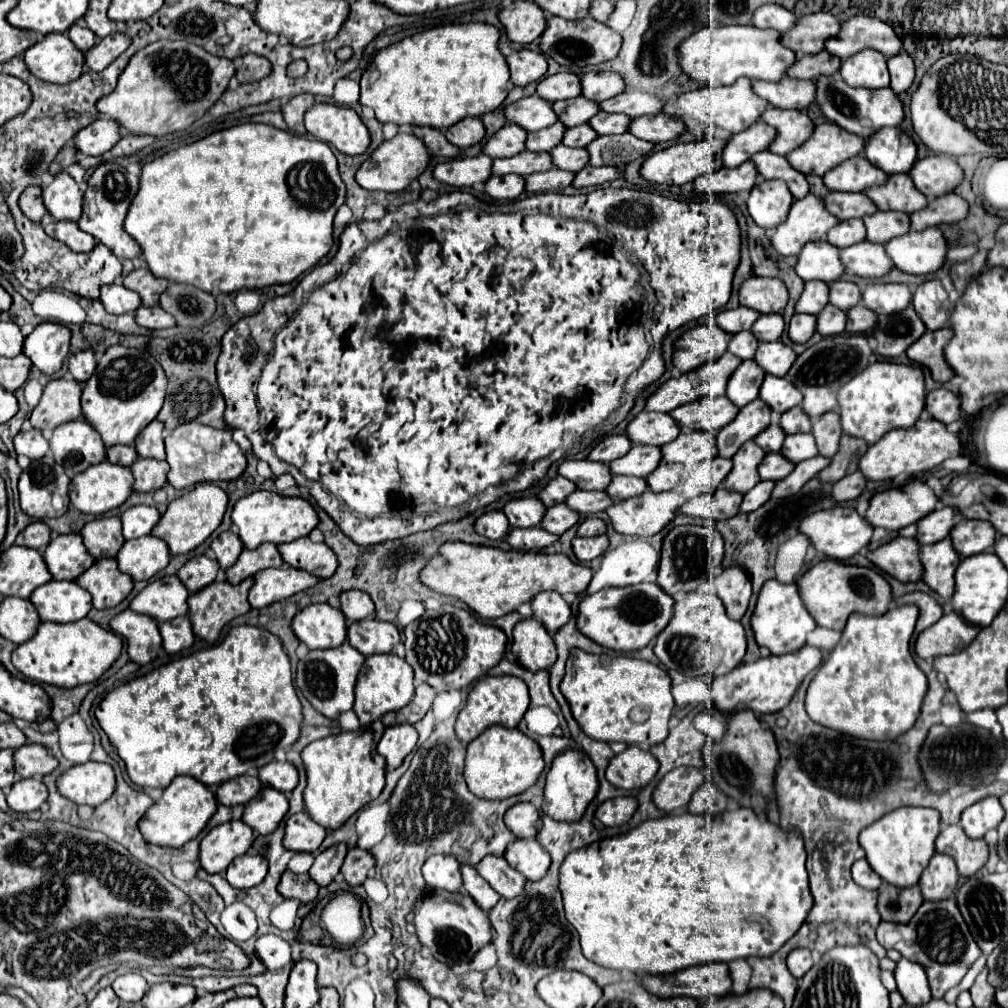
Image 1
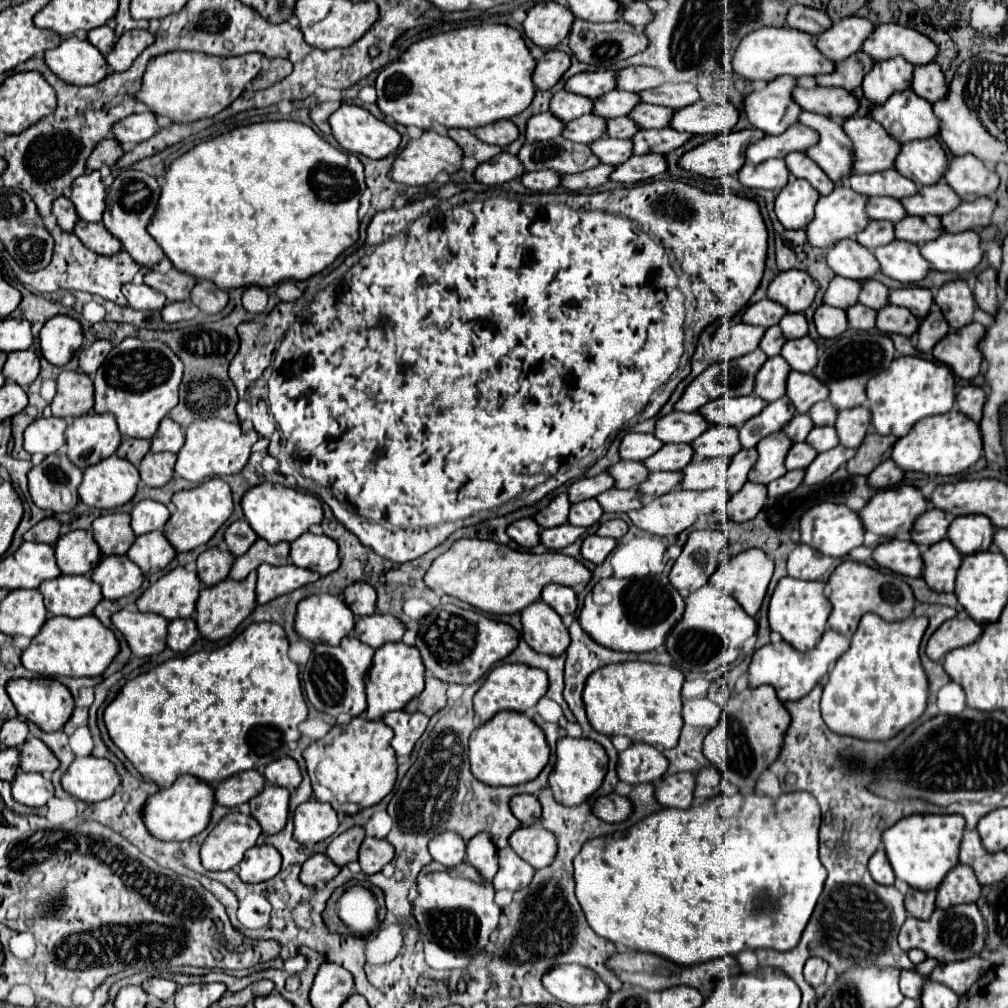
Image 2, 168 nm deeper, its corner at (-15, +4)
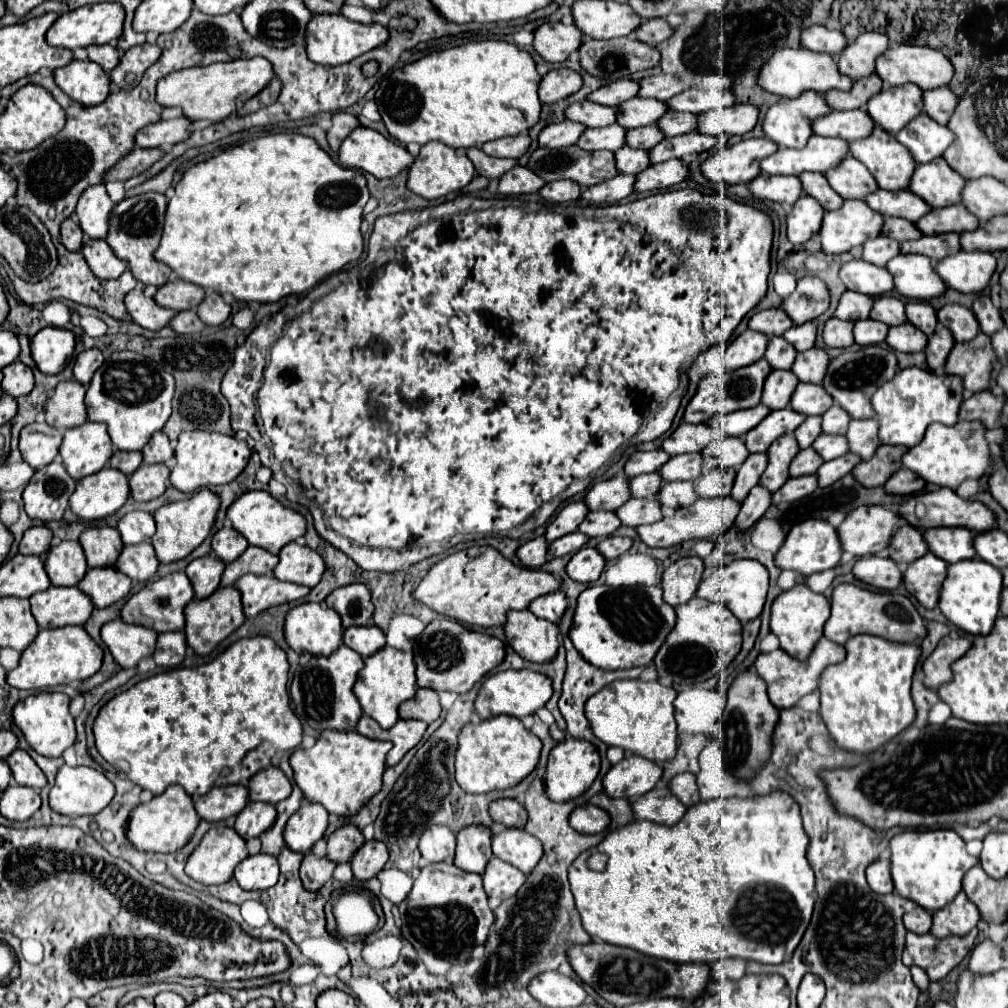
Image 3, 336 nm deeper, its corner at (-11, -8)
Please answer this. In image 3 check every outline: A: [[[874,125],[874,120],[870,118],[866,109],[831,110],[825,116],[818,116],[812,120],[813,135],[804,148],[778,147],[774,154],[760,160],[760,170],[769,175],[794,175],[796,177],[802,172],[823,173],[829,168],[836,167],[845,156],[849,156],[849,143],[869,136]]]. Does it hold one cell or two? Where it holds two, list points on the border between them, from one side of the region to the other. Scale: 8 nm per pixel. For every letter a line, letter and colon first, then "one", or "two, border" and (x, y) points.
A: two, border (813, 134), (840, 137), (848, 143)

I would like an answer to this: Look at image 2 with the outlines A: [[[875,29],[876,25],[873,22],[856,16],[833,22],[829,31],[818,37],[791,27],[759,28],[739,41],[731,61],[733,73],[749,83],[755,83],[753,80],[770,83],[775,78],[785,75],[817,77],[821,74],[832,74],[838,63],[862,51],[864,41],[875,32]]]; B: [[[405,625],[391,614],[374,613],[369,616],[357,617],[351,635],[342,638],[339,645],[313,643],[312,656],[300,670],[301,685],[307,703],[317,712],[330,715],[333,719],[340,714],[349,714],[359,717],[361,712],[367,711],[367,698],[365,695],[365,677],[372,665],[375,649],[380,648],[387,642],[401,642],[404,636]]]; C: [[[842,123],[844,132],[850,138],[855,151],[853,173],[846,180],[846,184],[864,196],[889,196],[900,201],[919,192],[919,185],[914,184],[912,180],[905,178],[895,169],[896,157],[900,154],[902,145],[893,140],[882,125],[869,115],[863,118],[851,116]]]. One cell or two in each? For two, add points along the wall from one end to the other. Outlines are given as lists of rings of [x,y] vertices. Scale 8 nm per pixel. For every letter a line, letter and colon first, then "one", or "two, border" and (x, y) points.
A: two, border (816, 37), (817, 47), (837, 64)
B: two, border (351, 635), (363, 641), (374, 649)
C: two, border (894, 169), (873, 172), (852, 174)

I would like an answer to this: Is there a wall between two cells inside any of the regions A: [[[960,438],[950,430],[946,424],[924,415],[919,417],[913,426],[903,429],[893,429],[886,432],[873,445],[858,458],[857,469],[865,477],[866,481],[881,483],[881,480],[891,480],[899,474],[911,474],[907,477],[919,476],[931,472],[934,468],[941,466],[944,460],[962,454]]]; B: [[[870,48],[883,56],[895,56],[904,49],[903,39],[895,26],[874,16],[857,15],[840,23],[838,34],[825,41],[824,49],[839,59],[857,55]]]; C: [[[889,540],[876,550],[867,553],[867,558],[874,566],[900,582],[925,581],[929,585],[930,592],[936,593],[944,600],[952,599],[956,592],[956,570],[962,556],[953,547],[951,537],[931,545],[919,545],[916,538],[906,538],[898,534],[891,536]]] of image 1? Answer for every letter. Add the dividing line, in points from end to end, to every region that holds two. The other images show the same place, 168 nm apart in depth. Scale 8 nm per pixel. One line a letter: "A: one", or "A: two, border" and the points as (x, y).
A: one
B: one
C: two, border (921, 545), (919, 548), (919, 558), (923, 568), (922, 580)

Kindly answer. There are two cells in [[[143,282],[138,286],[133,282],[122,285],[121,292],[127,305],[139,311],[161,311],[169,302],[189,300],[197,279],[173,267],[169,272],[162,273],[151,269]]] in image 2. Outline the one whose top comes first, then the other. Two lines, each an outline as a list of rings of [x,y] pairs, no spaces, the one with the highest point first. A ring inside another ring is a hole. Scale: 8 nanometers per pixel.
[[[173,267],[169,272],[151,269],[144,276],[144,283],[156,292],[164,294],[169,302],[189,300],[192,288],[196,287],[196,277]]]
[[[133,282],[123,284],[121,292],[126,297],[127,305],[135,310],[161,311],[167,304],[166,296],[156,292],[146,283],[138,286]]]

